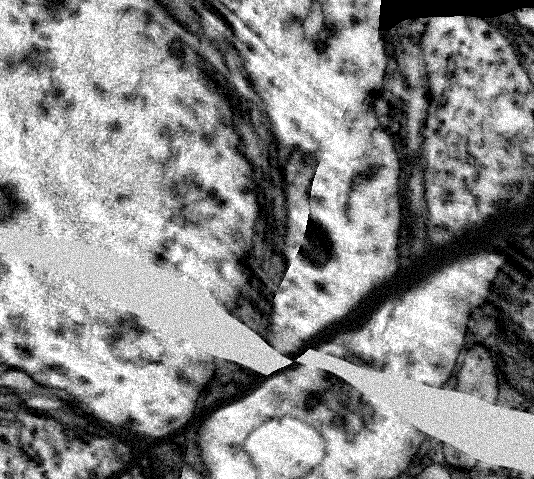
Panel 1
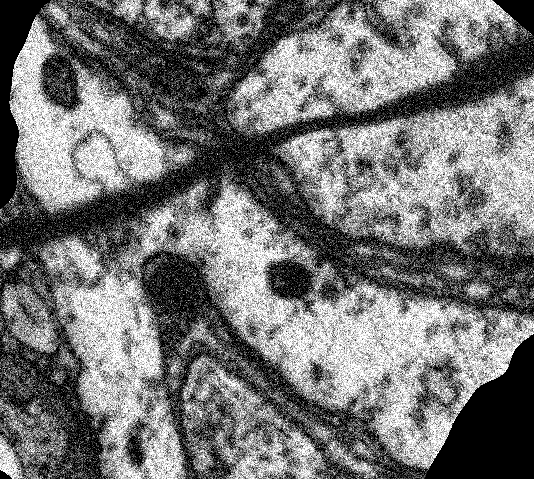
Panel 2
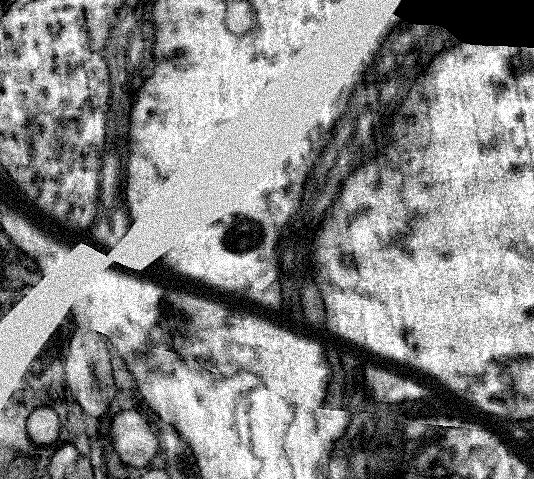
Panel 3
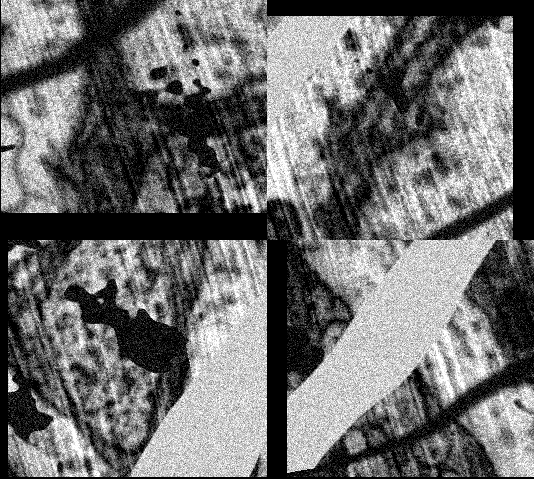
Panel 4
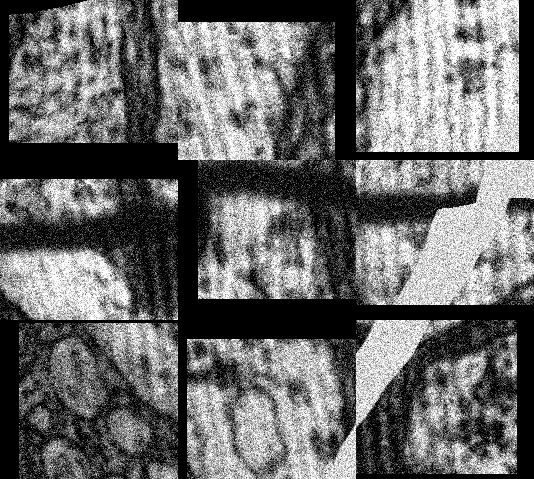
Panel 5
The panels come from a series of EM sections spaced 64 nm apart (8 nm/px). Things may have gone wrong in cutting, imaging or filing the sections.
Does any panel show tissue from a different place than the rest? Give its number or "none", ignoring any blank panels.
none

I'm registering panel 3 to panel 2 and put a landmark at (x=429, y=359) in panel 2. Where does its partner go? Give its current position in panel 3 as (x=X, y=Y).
(x=247, y=42)

